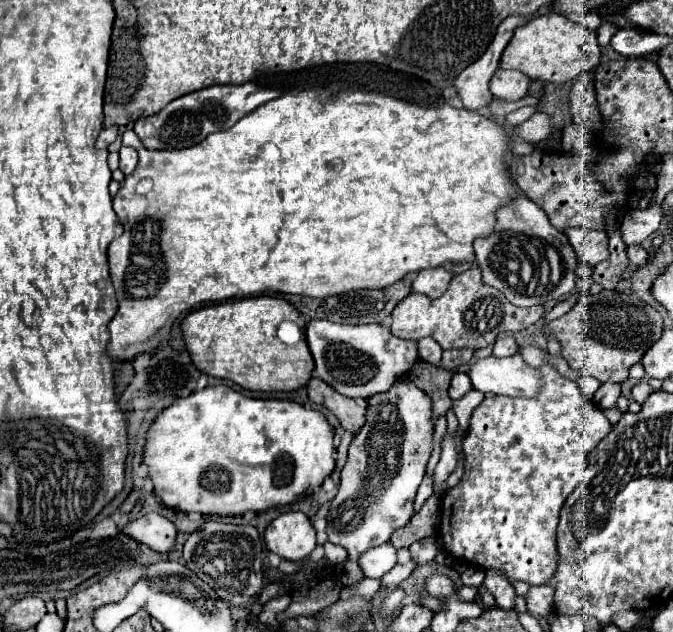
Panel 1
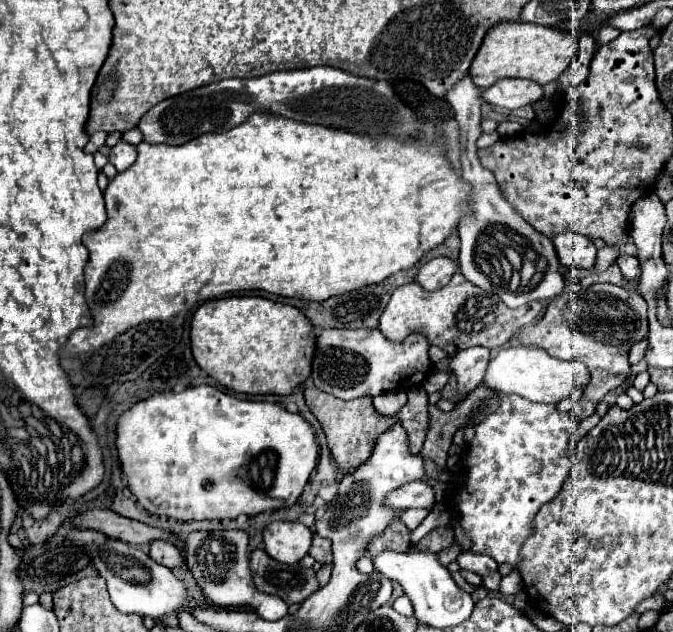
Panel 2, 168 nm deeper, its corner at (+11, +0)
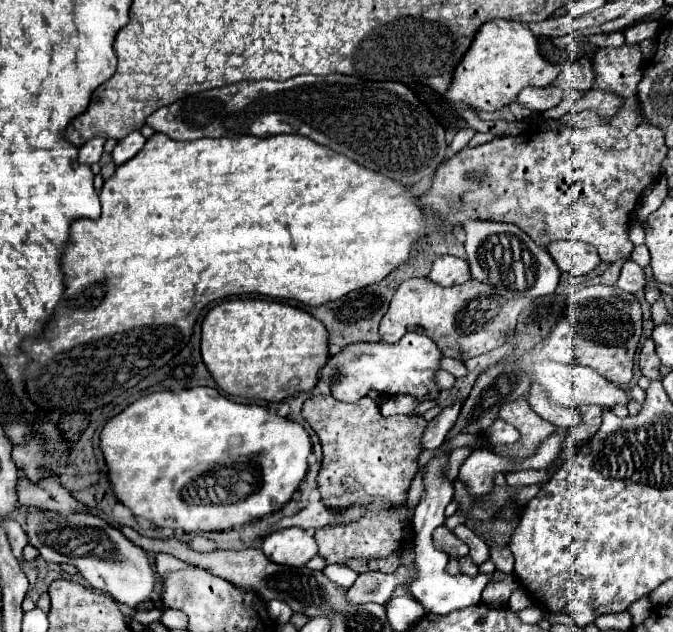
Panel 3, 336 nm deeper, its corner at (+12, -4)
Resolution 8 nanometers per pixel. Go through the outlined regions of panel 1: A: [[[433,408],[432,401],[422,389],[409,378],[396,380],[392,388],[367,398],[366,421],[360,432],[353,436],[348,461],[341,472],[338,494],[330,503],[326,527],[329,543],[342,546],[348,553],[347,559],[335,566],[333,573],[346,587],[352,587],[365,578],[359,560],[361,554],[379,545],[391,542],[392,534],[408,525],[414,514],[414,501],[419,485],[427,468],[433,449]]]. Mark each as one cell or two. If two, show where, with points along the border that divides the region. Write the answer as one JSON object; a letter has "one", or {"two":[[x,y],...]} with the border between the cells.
{"A":"one"}

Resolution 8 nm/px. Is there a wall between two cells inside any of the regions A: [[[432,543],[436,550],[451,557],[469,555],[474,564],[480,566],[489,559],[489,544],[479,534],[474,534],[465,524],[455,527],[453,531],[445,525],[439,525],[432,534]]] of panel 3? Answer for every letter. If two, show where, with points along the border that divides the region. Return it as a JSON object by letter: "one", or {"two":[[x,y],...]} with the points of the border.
{"A":{"two":[[452,532],[467,546],[469,554]]}}

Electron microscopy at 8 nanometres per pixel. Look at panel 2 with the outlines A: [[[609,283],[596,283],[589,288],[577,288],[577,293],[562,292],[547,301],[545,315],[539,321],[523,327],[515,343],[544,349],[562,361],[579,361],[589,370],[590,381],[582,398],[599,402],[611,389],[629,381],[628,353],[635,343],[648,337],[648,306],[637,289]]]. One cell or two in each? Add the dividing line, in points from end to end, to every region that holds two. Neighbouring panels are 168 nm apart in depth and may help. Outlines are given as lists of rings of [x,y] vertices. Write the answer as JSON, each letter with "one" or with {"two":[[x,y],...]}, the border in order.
{"A":"one"}

